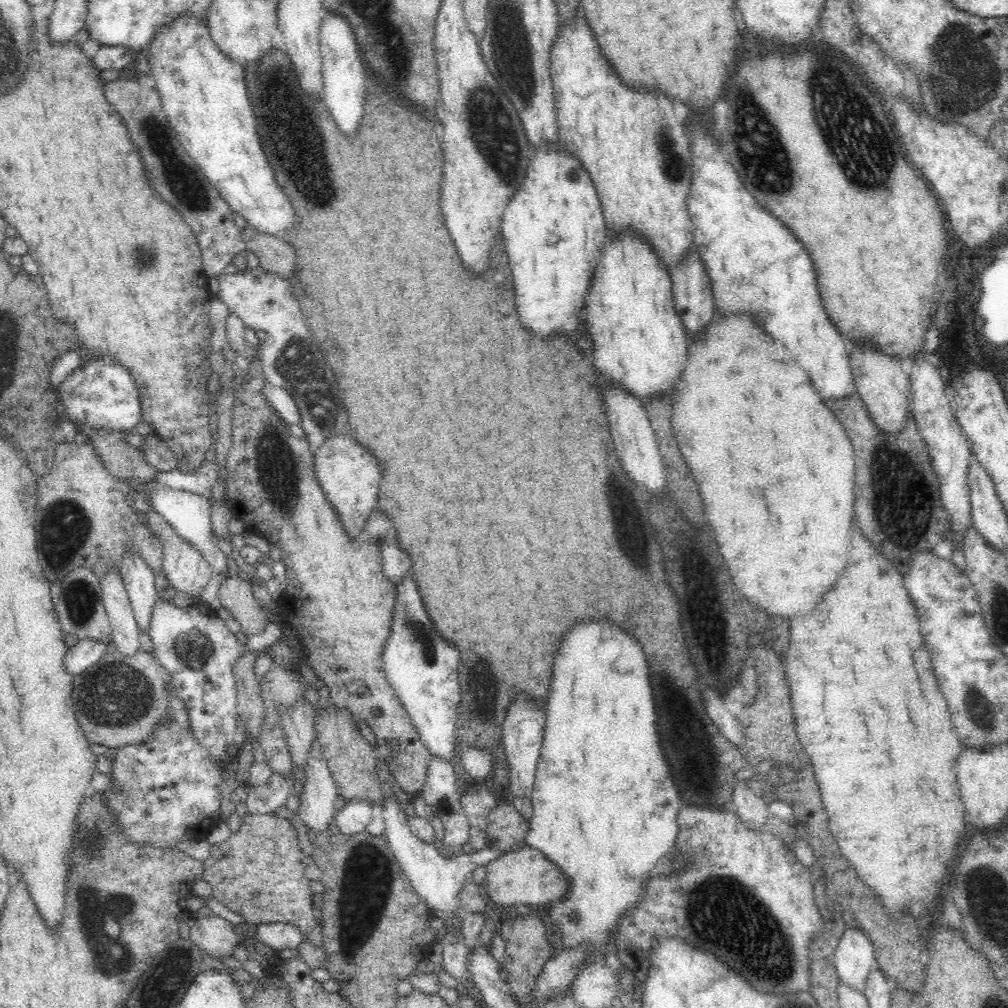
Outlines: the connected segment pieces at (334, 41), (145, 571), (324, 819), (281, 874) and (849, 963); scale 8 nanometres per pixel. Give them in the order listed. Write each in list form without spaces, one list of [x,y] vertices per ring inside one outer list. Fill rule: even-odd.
[[[332,11],[328,12],[323,18],[320,30],[319,41],[322,59],[322,78],[323,78],[323,101],[328,110],[332,112],[332,118],[336,120],[338,128],[352,138],[358,130],[358,124],[365,113],[364,108],[364,68],[362,68],[362,58],[356,52],[356,38],[346,22],[344,16]]]
[[[128,553],[122,559],[119,570],[139,631],[149,634],[152,611],[159,598],[154,587],[154,573],[140,553]]]
[[[319,753],[310,758],[308,772],[303,780],[303,790],[298,795],[297,816],[310,831],[323,833],[334,822],[337,812],[334,804],[337,800],[336,783],[329,772],[326,759]]]
[[[247,813],[238,833],[232,833],[225,842],[212,845],[210,857],[203,862],[203,879],[212,885],[213,896],[232,912],[236,912],[243,922],[255,925],[281,922],[298,927],[302,931],[302,942],[299,945],[301,957],[312,969],[323,967],[324,949],[312,947],[307,939],[317,924],[312,912],[310,880],[304,873],[310,863],[311,859],[304,855],[298,845],[298,835],[290,820],[274,813]]]
[[[845,927],[833,958],[839,983],[864,994],[874,961],[875,952],[870,939],[862,931]]]

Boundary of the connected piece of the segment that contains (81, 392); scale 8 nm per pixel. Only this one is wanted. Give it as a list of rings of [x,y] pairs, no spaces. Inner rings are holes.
[[[90,357],[84,368],[75,368],[55,388],[55,396],[61,398],[66,407],[65,417],[71,422],[83,422],[92,429],[114,429],[120,431],[134,428],[140,423],[142,413],[140,399],[134,388],[134,380],[124,366],[108,357]]]

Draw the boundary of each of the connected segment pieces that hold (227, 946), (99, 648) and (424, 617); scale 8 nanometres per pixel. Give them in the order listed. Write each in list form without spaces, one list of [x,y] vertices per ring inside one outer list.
[[[214,915],[210,918],[191,918],[189,932],[190,945],[217,960],[233,957],[234,949],[239,948],[243,941],[231,922]]]
[[[79,640],[66,652],[64,660],[65,672],[76,678],[86,673],[94,664],[97,664],[108,652],[107,646],[96,640]]]
[[[411,574],[403,578],[396,587],[396,592],[392,634],[382,652],[384,673],[416,727],[422,745],[430,751],[431,756],[450,761],[454,765],[458,761],[455,724],[462,697],[458,682],[460,654],[436,632]]]

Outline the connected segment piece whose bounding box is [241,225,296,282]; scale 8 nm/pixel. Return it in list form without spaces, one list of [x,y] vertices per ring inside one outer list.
[[[250,225],[244,228],[241,237],[245,243],[245,253],[256,255],[259,259],[258,266],[291,282],[295,275],[296,259],[294,247],[290,243],[280,236],[260,233]]]

